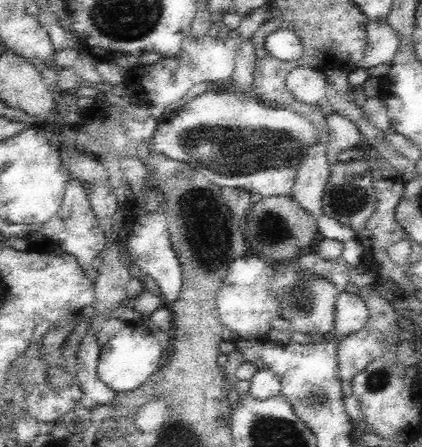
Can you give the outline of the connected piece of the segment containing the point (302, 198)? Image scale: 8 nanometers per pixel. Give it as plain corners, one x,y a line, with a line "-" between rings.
318,140
303,154
290,194
316,218
323,212
323,192
330,176
330,168
326,144

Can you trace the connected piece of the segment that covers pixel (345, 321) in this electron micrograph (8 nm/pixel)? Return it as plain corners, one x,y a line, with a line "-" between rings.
344,291
338,295
335,306
335,330
338,336
347,337
364,328
370,311
357,291

